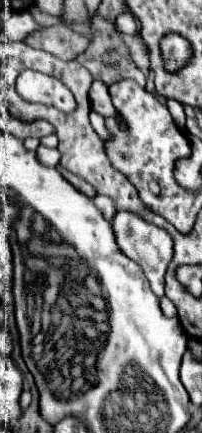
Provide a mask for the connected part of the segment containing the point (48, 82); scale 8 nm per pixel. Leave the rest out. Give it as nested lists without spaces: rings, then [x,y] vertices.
[[[36,70],[20,72],[16,78],[16,92],[28,102],[54,106],[62,112],[72,112],[72,108],[76,108],[72,92],[60,80]]]

